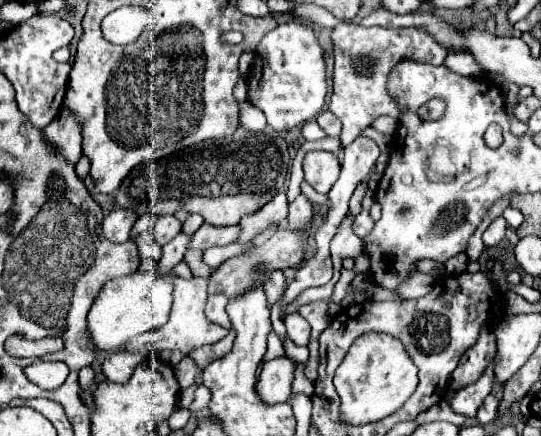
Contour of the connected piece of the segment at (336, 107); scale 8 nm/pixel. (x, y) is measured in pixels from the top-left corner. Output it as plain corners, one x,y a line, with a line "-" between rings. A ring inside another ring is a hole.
341,23
333,29
333,55
335,55
335,71
333,71
333,95
329,103
329,111
337,115
343,123
341,131
341,147
347,147
353,139
357,139
363,129
367,129
379,115
391,115
399,119
401,111
395,101
387,93
387,75
401,59
425,61
431,65
441,65
449,55
445,45
439,45
425,29
409,27
409,29
383,29
371,27
365,29
355,23

